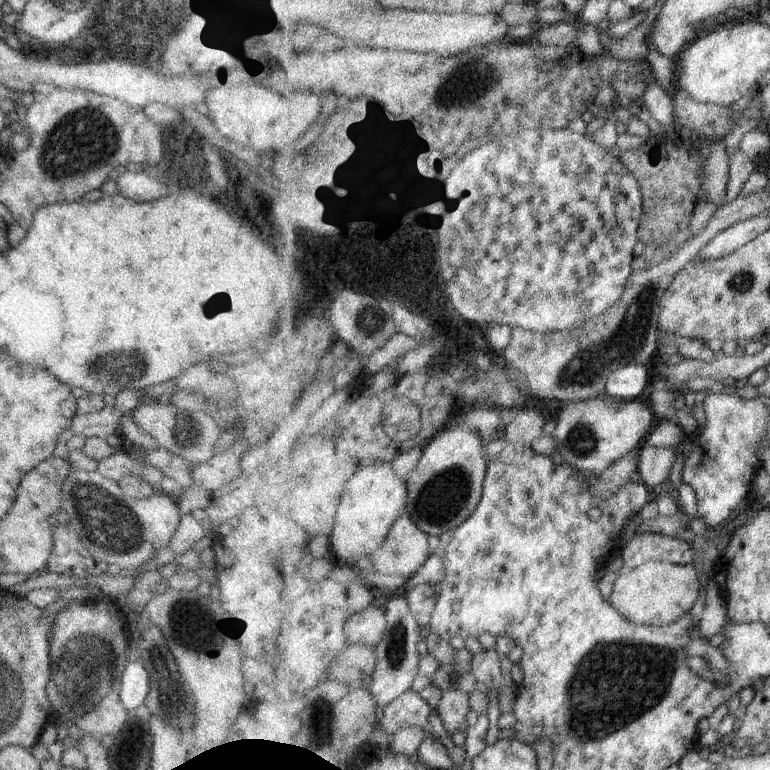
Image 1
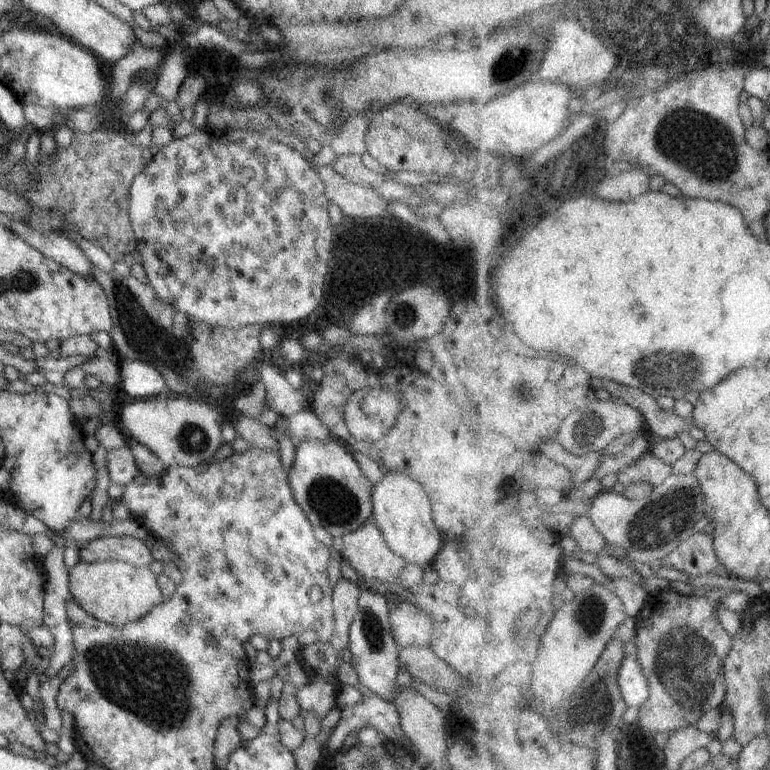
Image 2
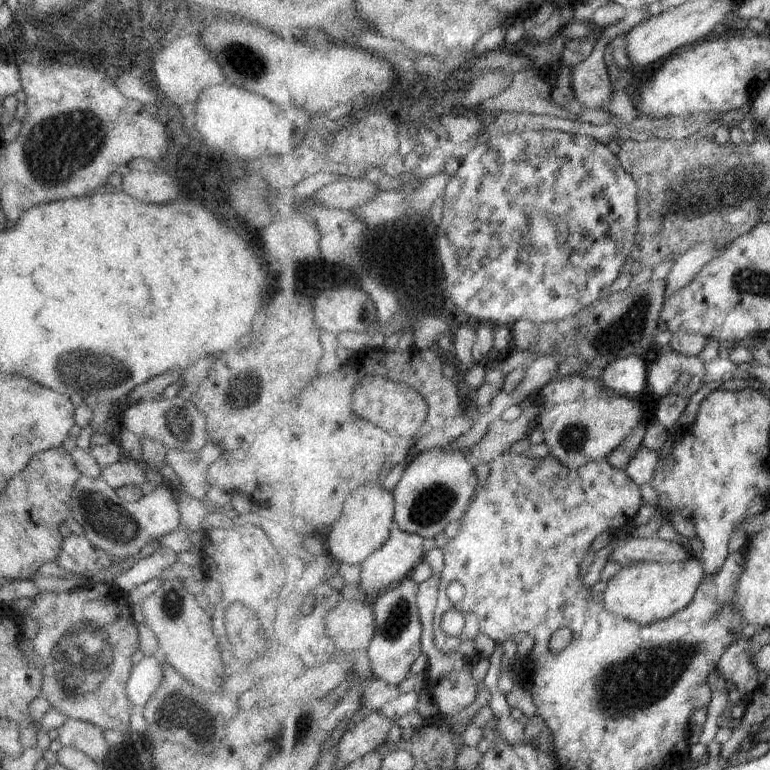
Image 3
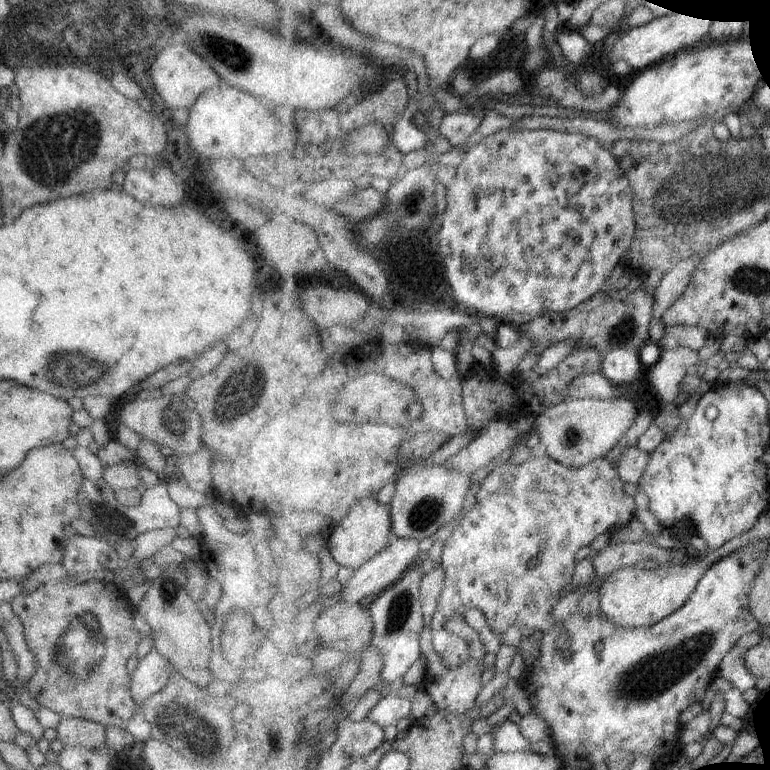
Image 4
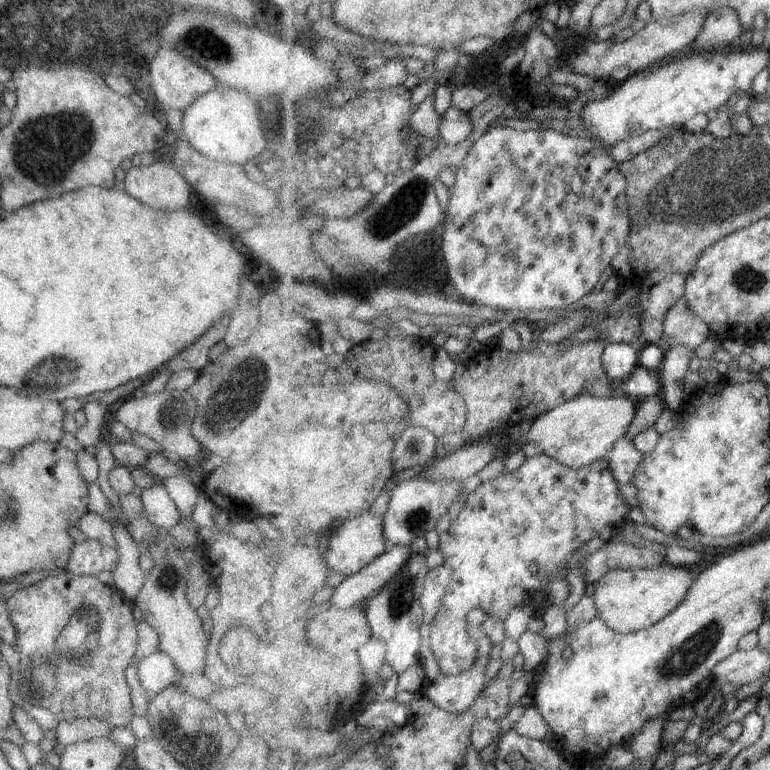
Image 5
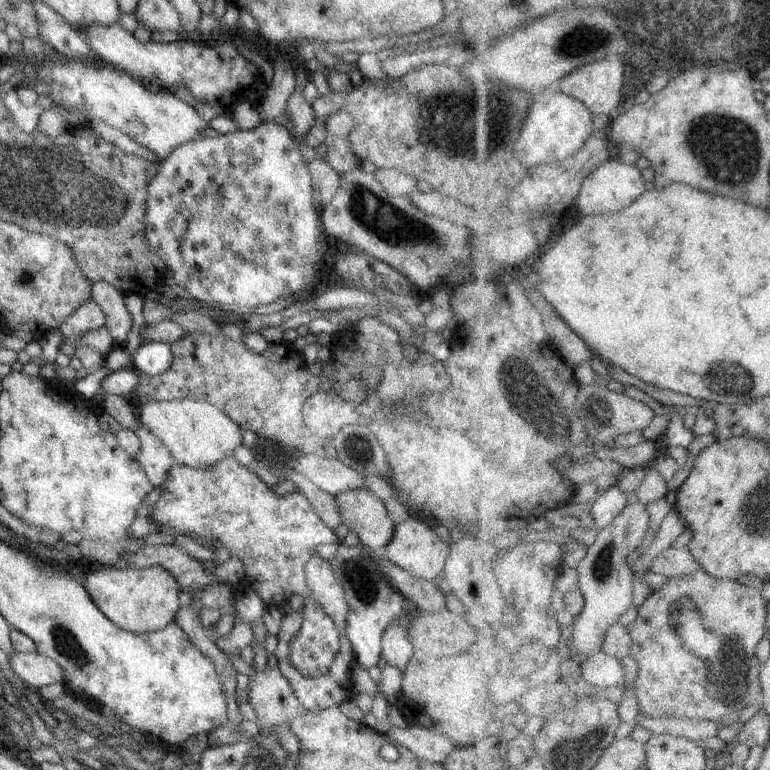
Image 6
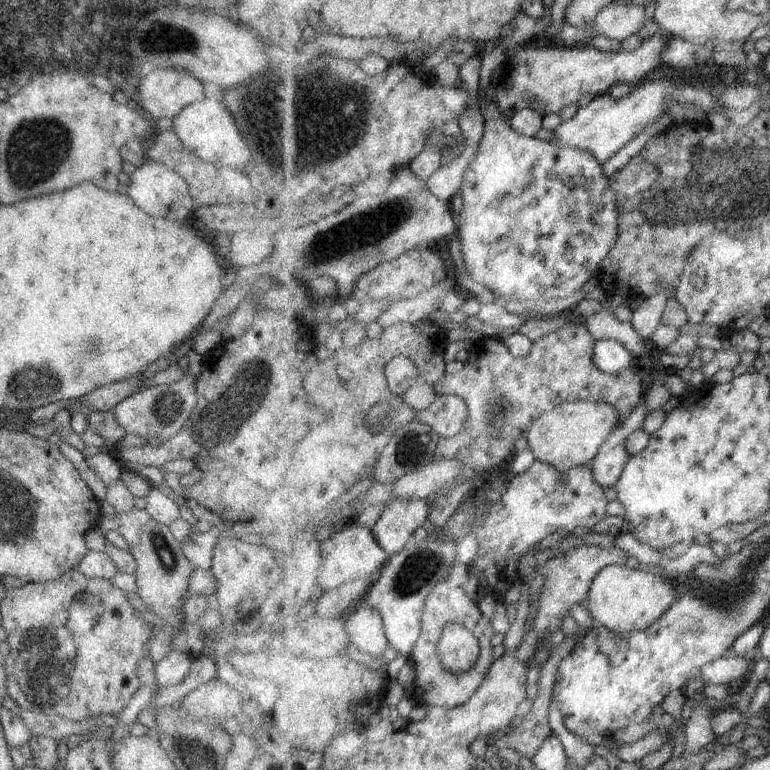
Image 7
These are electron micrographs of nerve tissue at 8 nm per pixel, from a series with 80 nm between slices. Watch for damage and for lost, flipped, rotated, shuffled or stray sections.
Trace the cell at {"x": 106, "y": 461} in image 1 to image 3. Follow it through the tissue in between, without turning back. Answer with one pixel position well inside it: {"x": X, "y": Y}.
{"x": 125, "y": 472}

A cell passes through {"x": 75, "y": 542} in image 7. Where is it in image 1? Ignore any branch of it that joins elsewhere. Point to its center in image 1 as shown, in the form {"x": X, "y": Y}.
{"x": 21, "y": 542}

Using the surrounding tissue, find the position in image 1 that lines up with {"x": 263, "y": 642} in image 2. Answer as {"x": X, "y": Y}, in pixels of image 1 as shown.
{"x": 506, "y": 642}

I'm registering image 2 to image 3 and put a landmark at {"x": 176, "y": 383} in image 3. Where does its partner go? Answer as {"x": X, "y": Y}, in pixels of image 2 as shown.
{"x": 593, "y": 383}

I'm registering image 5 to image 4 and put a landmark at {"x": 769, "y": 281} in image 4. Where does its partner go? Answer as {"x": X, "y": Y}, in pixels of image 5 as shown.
{"x": 769, "y": 281}

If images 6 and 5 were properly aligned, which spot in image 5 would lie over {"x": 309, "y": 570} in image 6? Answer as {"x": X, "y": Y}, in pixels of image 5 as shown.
{"x": 460, "y": 570}

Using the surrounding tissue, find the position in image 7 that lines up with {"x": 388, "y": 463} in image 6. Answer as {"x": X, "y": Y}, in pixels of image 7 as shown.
{"x": 381, "y": 463}

